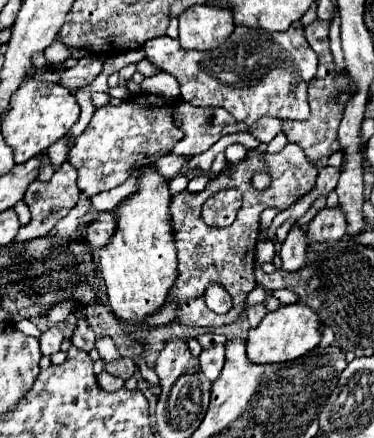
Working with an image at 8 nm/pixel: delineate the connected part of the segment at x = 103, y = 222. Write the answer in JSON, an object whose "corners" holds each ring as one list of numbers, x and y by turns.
{"corners":[[106,212,106,214,100,214,98,220,94,220,94,222,88,226,88,230,84,232,84,236,86,236,88,244,90,244,94,250,98,250,98,248,106,246,106,242,110,242,114,230,116,230,116,218,114,218,114,214]]}

